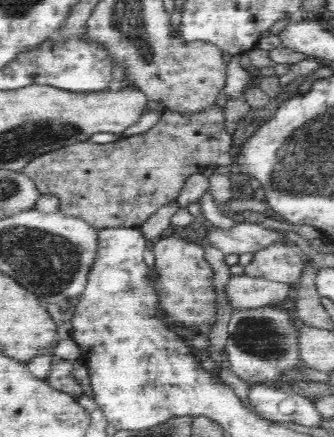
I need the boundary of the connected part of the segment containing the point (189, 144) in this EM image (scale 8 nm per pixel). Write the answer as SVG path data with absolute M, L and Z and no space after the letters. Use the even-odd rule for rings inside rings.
M212 104L208 110L198 114L180 114L164 108L164 114L158 122L144 134L121 137L107 144L88 140L66 145L66 148L51 150L34 159L23 173L35 182L42 196L58 197L58 210L63 215L80 217L95 229L138 228L161 206L178 198L188 176L204 172L209 166L234 166L230 146L232 139L224 127L224 111L217 104Z

